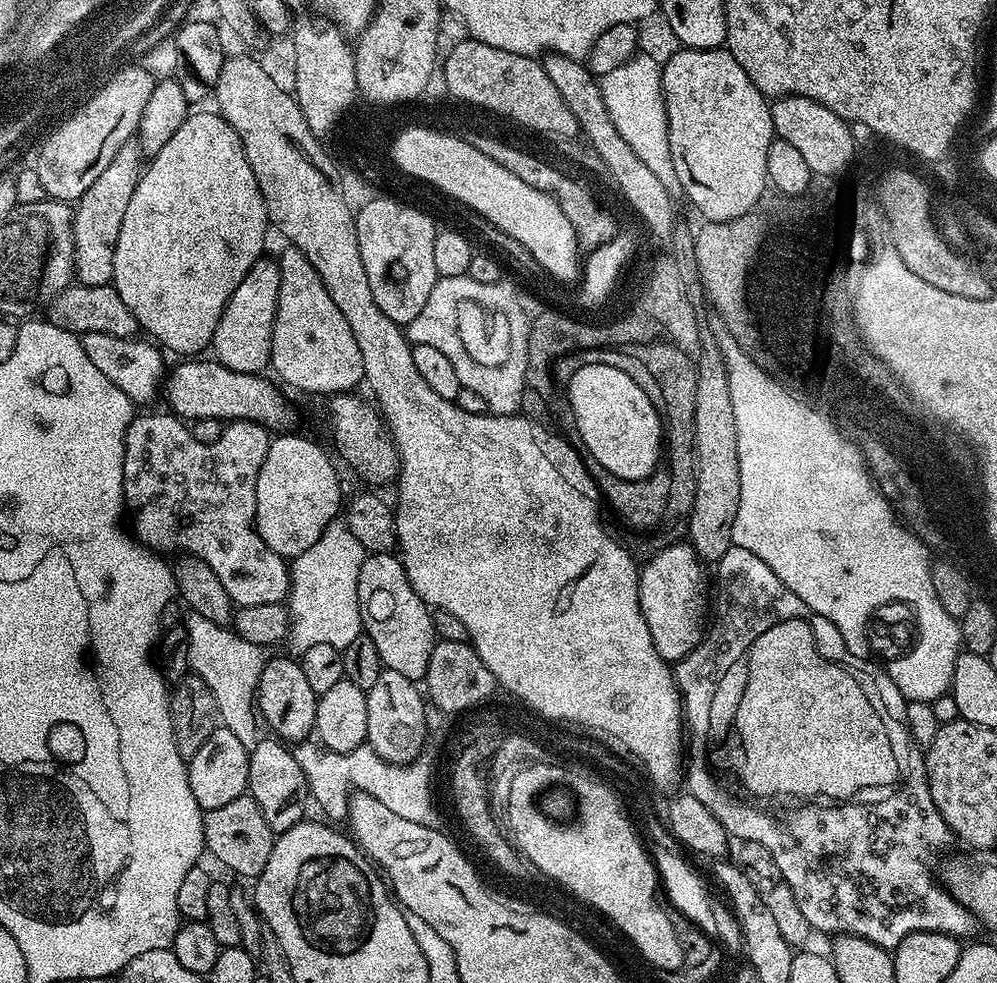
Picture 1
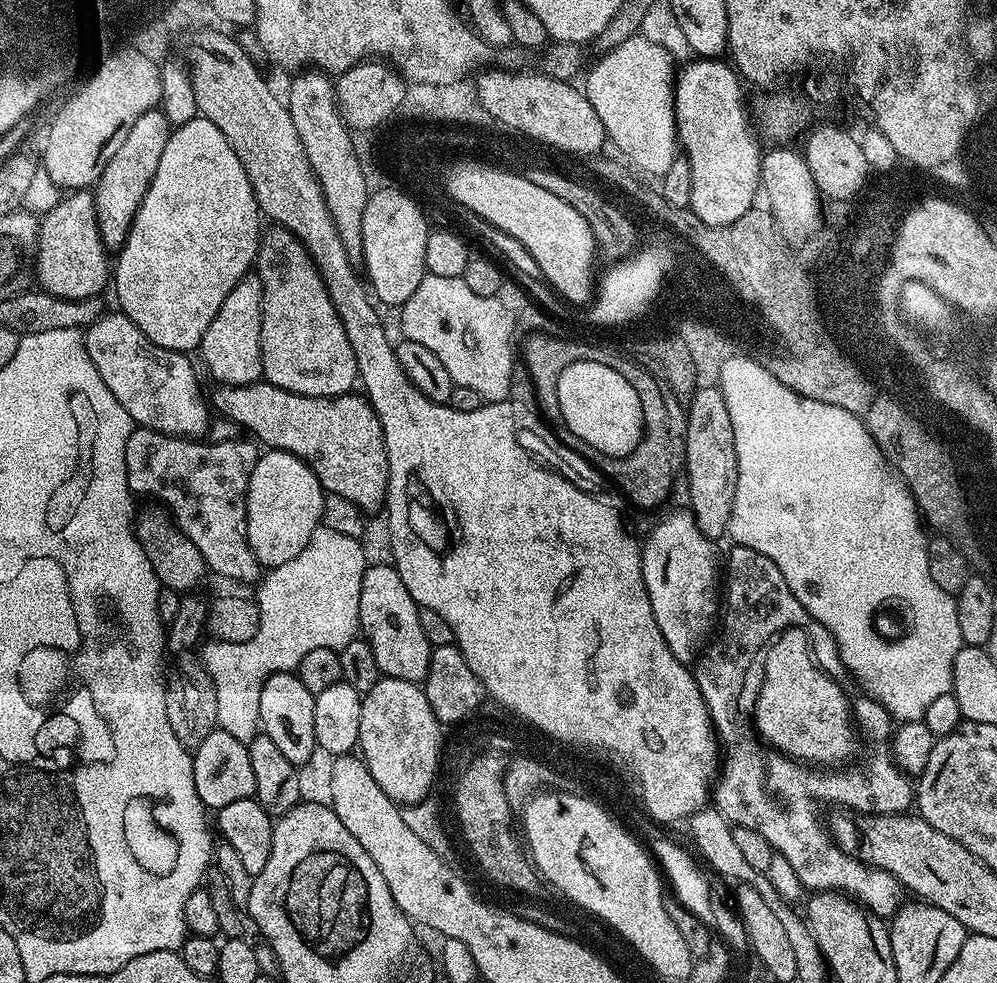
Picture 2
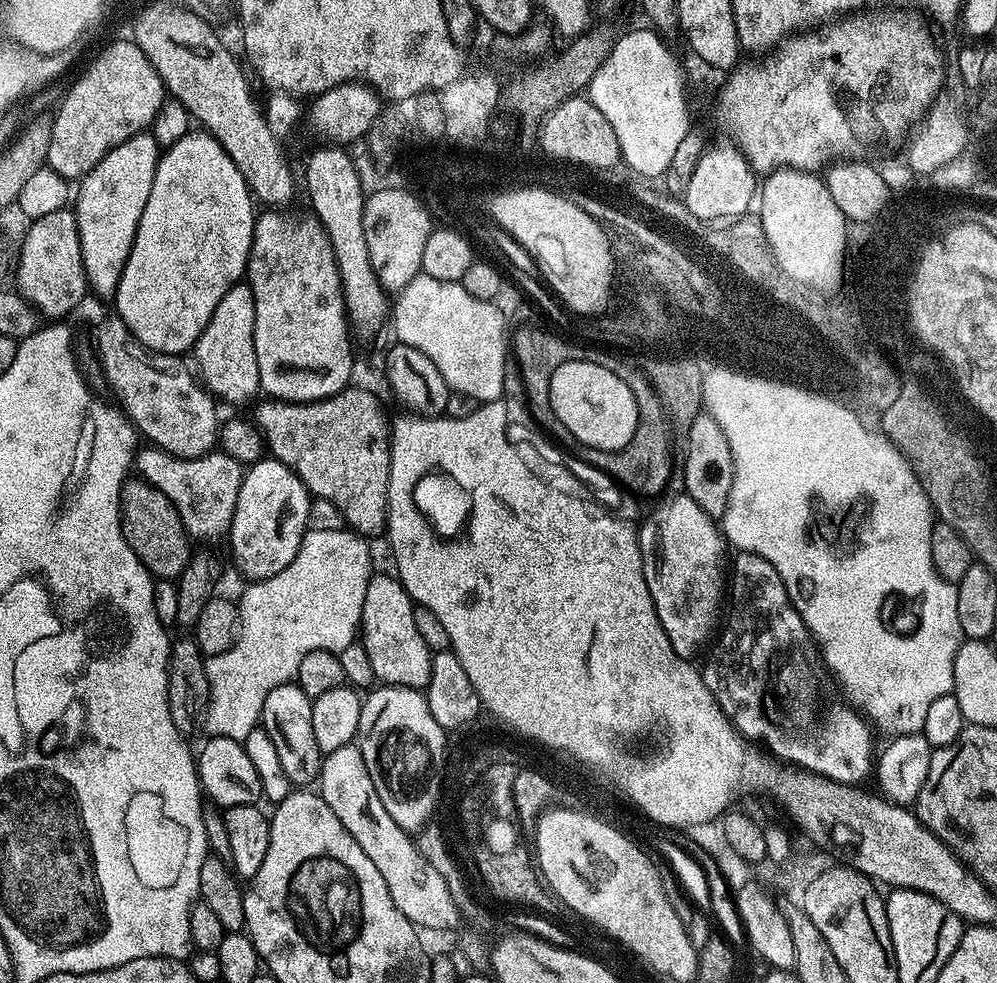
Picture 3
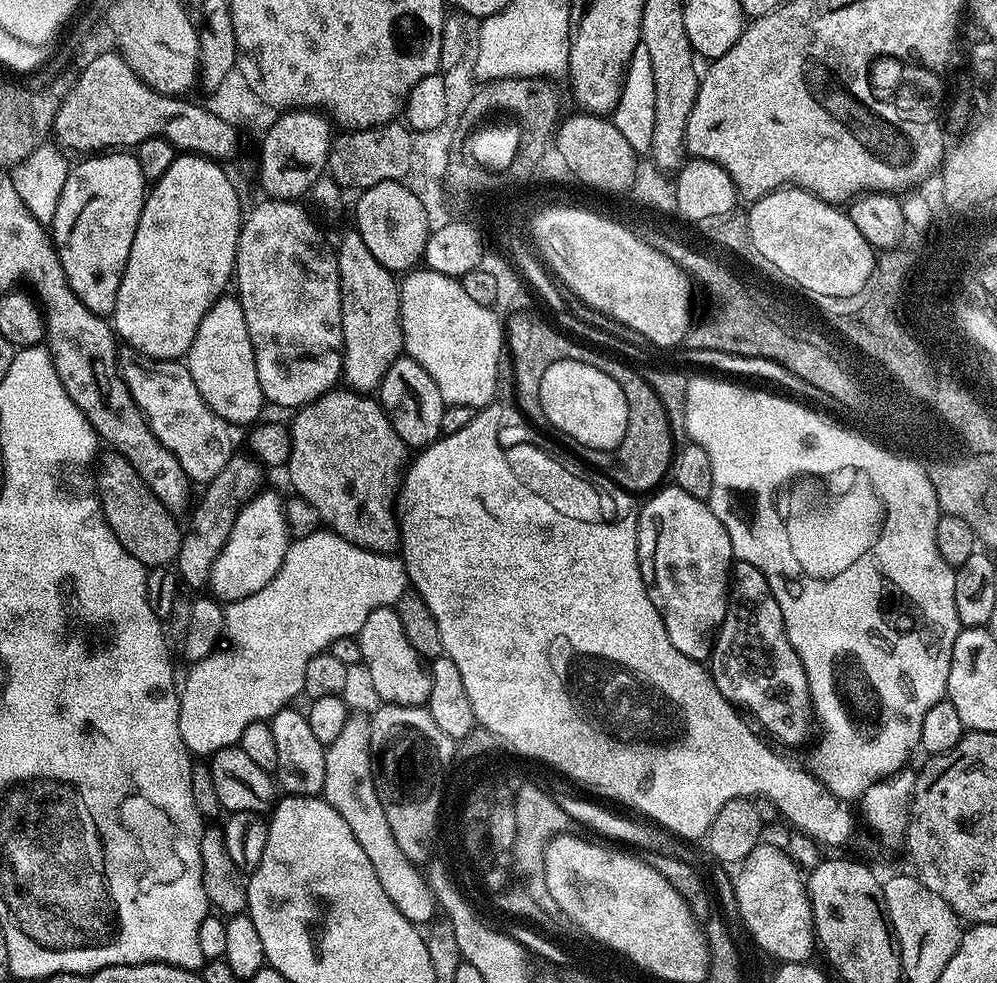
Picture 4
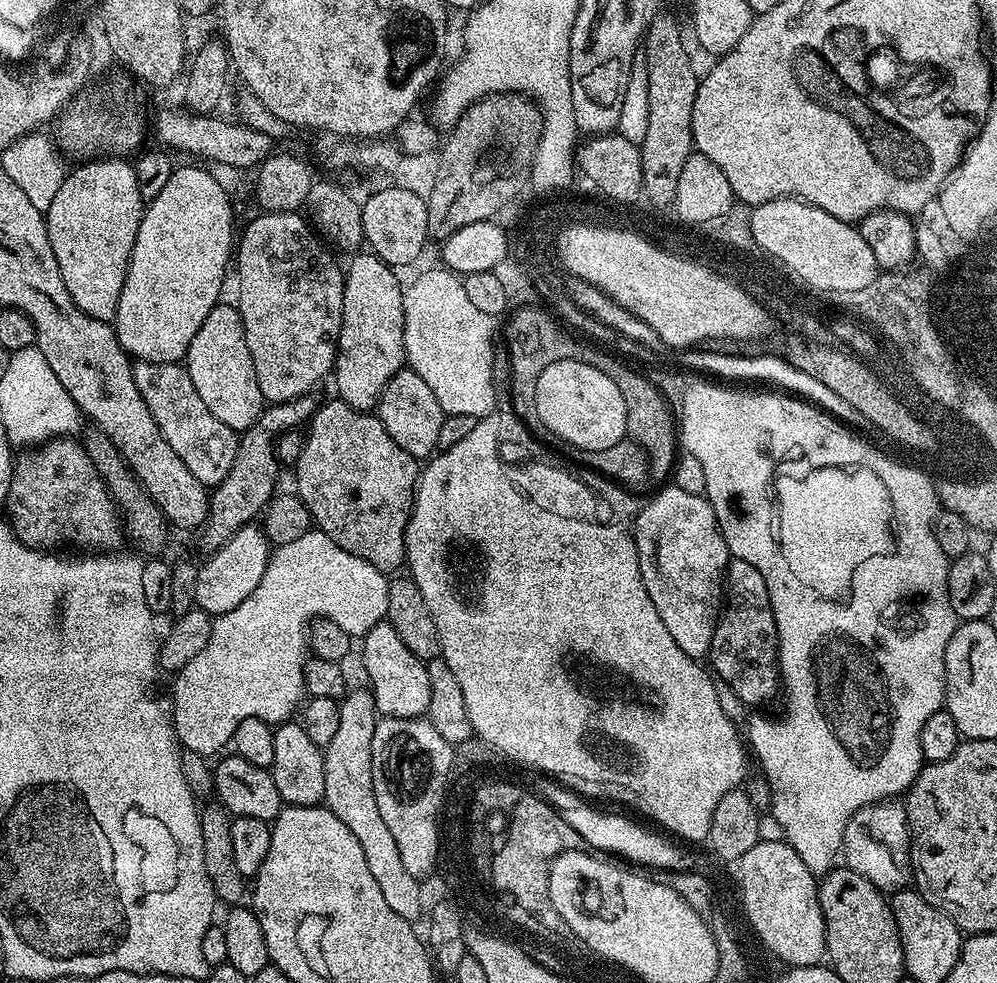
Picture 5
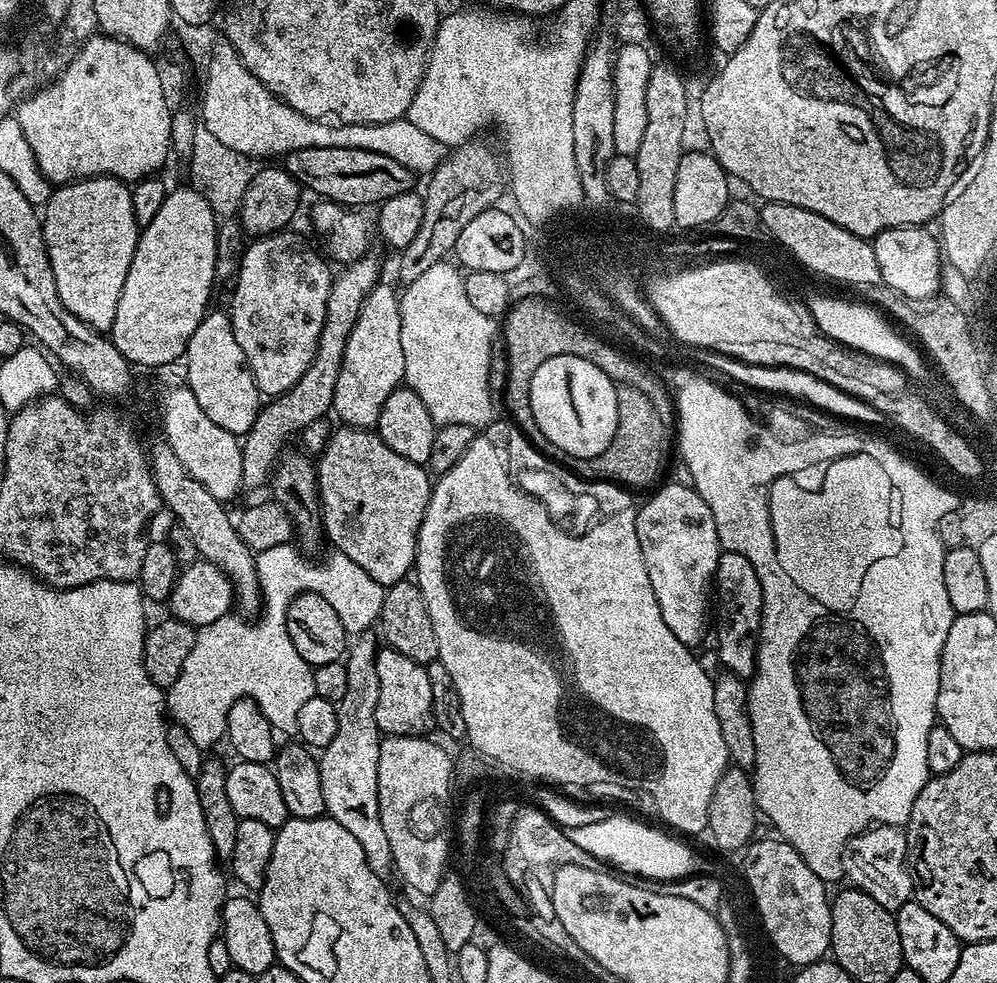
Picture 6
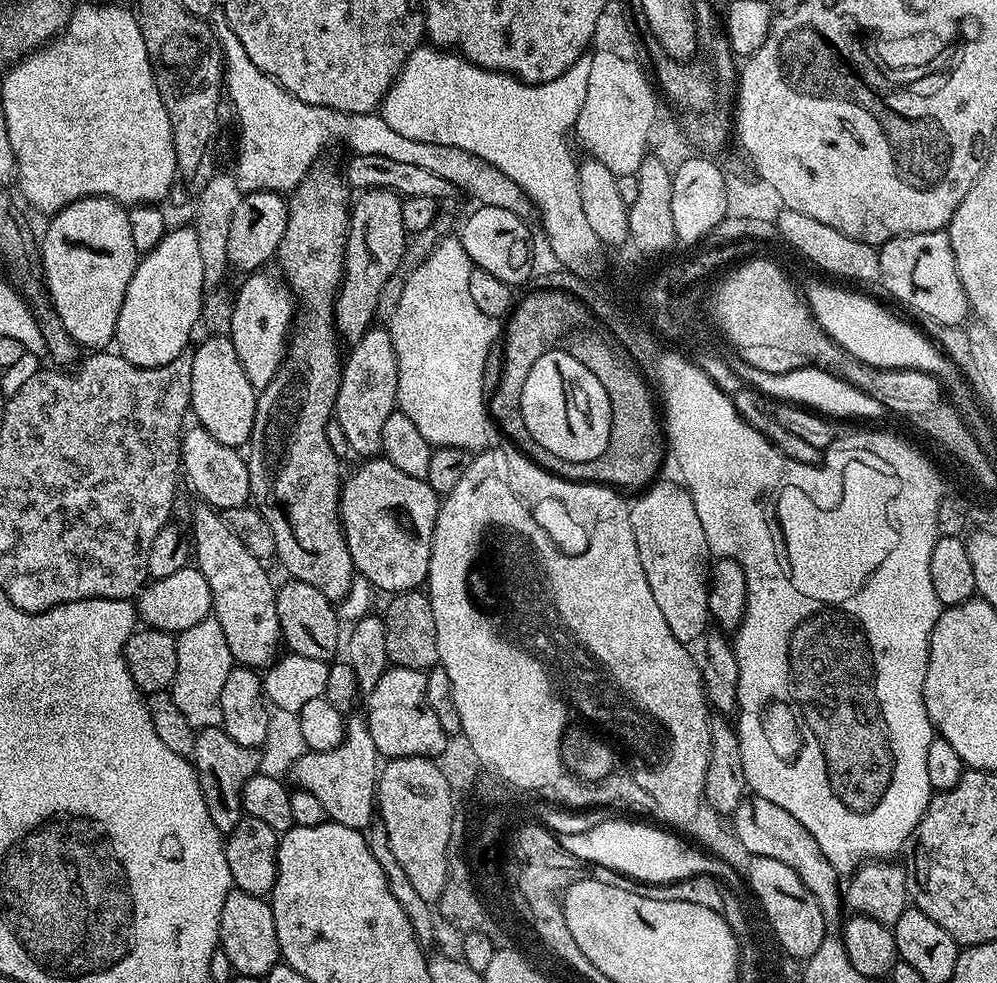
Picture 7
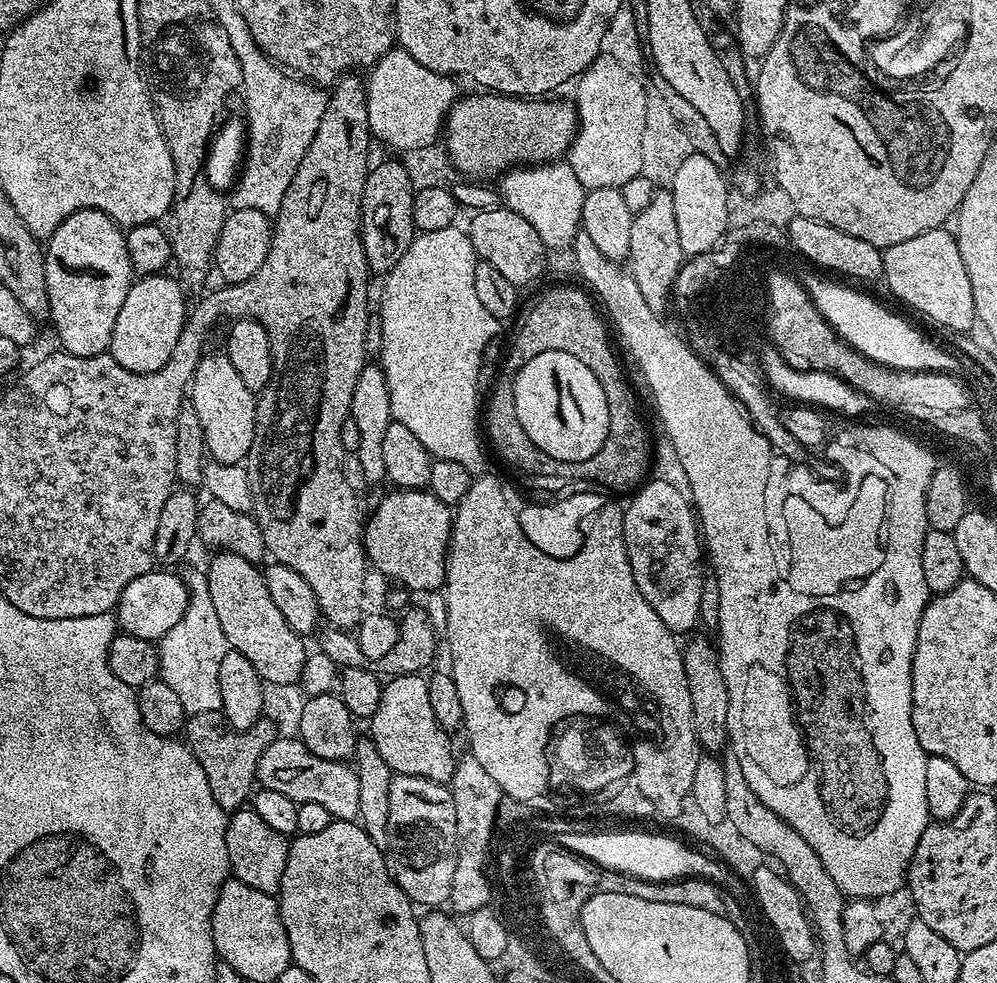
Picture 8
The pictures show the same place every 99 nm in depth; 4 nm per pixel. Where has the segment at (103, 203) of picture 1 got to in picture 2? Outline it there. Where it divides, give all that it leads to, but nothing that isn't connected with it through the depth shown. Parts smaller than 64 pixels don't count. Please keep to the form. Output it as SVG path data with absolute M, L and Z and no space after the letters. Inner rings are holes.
M69 191L54 210L43 213L36 238L34 280L43 291L68 300L99 297L107 284L109 287L110 252L100 237L100 226L96 223L96 198L91 191Z

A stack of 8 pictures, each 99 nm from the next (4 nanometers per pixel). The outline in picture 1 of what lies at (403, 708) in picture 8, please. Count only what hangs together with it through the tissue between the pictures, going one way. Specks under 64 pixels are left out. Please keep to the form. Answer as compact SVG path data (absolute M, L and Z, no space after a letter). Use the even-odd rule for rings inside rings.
M374 552L365 555L362 570L358 570L358 602L364 623L362 632L374 642L384 668L402 674L402 678L423 681L426 666L430 666L430 650L437 642L436 627L432 621L433 609L410 586L404 561L392 552Z

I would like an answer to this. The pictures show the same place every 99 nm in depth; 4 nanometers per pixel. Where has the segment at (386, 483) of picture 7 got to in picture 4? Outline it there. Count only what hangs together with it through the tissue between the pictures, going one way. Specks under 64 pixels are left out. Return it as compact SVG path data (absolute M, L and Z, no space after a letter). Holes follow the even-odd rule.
M337 386L332 391L322 394L314 402L304 405L303 408L295 409L293 416L296 417L293 418L292 422L290 421L292 449L290 450L289 460L286 465L288 480L292 483L293 488L291 491L295 495L301 496L306 502L310 502L310 506L314 506L314 510L318 510L321 521L331 531L338 533L342 538L346 538L346 542L354 542L359 548L365 548L371 552L395 553L400 547L398 493L402 477L406 471L406 459L404 460L406 445L402 442L402 438L398 438L398 430L394 430L394 426L390 422L390 418L385 414L379 399L363 392L355 391L347 386Z

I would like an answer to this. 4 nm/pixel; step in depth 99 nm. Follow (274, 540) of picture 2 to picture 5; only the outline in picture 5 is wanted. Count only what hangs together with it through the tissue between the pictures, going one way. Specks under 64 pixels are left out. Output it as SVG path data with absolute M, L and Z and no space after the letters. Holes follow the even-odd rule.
M256 522L242 526L234 538L227 540L217 552L205 559L208 561L199 565L195 607L213 618L234 610L234 606L239 606L254 594L258 582L262 582L262 574L266 574L269 559L270 541L264 535L263 527Z

